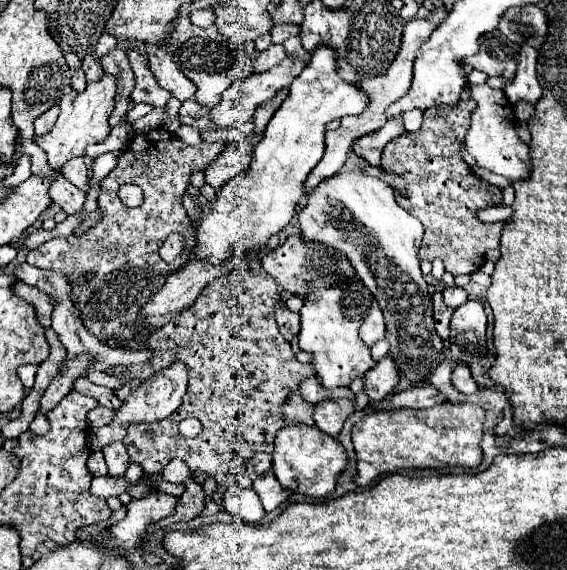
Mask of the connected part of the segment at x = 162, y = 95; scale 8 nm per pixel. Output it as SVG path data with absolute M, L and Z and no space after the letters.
M129 46L127 56L129 56L131 68L135 72L135 88L131 92L131 100L133 102L149 102L153 106L165 106L167 100L171 98L171 94L167 94L167 90L163 90L155 82L155 76L149 70L147 58L141 56L133 46Z

